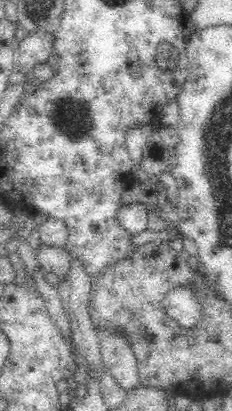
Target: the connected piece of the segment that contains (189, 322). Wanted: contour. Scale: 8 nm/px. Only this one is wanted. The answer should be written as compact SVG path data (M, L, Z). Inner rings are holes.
M186 285L168 291L164 298L164 309L184 327L192 327L200 319L200 302L194 291Z

